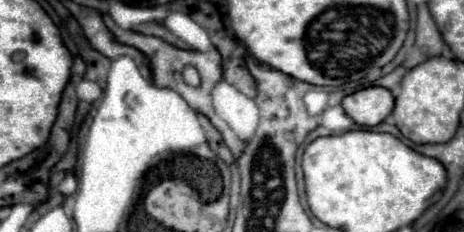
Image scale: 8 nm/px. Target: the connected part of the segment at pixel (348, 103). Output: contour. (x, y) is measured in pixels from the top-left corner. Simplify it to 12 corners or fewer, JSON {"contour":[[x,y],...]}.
{"contour":[[366,87],[342,99],[348,117],[374,127],[394,109],[384,87]]}

